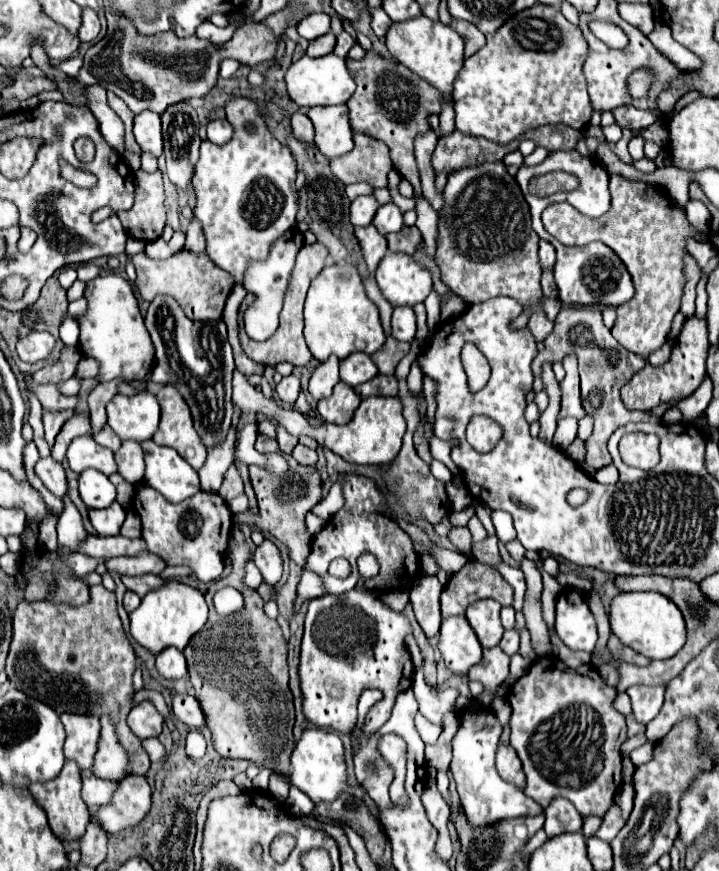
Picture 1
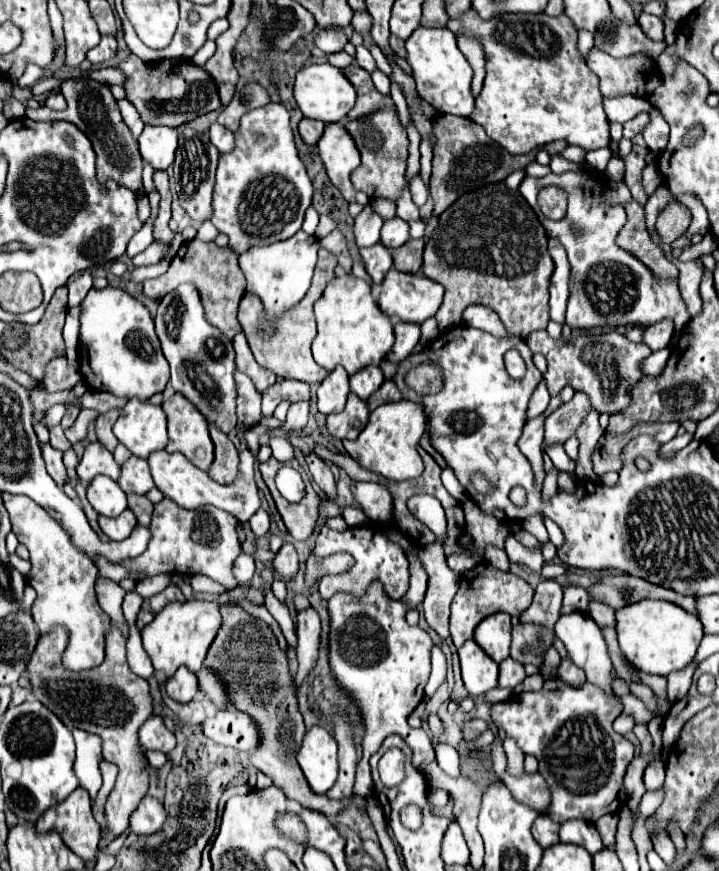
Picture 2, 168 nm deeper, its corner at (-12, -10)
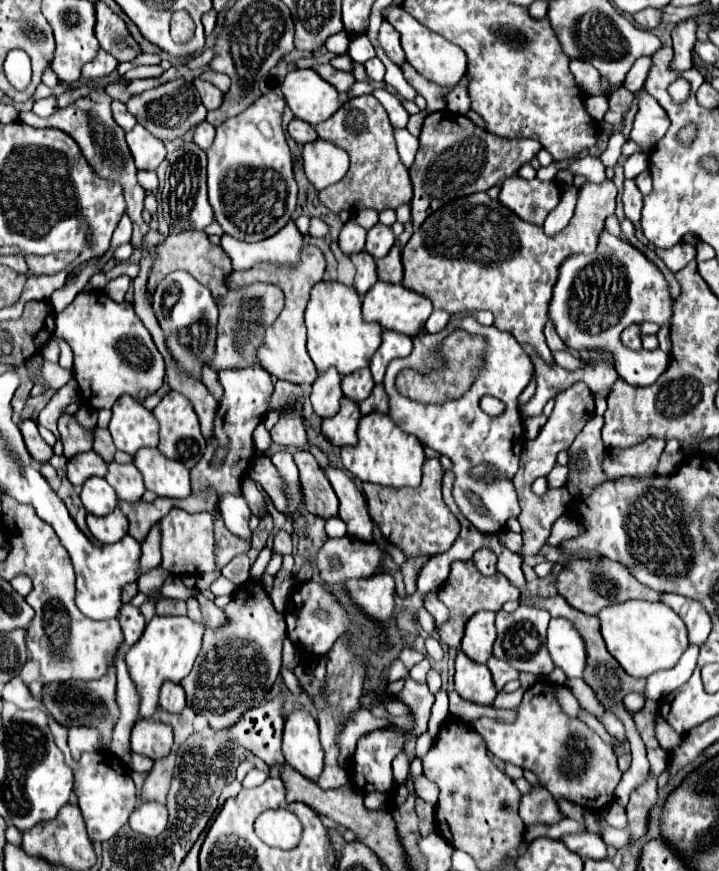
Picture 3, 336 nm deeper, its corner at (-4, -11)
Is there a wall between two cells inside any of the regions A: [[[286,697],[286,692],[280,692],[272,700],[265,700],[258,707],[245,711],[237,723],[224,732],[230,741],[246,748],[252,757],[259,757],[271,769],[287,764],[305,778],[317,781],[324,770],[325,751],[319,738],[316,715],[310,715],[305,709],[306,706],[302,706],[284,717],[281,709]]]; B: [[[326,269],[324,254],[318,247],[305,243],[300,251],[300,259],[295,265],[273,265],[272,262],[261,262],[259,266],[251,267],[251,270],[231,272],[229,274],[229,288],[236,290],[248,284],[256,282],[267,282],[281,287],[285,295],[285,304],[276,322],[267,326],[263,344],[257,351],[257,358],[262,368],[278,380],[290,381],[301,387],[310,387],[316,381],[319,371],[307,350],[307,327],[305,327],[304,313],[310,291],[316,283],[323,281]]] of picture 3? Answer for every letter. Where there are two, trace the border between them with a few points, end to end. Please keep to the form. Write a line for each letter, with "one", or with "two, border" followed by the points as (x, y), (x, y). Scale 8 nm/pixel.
A: two, border (285, 717), (283, 719), (280, 746), (285, 763)
B: one

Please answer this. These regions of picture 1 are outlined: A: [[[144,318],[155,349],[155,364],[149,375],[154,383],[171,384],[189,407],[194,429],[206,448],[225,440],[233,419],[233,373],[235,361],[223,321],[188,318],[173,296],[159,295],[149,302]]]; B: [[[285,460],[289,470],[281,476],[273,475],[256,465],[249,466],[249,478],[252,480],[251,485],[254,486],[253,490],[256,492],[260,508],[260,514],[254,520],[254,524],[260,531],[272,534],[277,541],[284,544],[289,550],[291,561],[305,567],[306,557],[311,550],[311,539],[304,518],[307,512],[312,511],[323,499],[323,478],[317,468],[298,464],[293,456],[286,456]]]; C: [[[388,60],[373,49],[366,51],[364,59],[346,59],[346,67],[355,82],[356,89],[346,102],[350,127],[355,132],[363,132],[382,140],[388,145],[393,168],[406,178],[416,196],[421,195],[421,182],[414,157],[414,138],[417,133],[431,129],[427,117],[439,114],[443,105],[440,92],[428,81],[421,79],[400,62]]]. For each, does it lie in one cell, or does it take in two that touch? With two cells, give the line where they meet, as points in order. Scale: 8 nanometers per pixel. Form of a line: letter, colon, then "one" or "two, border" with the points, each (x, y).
A: one
B: one
C: one

